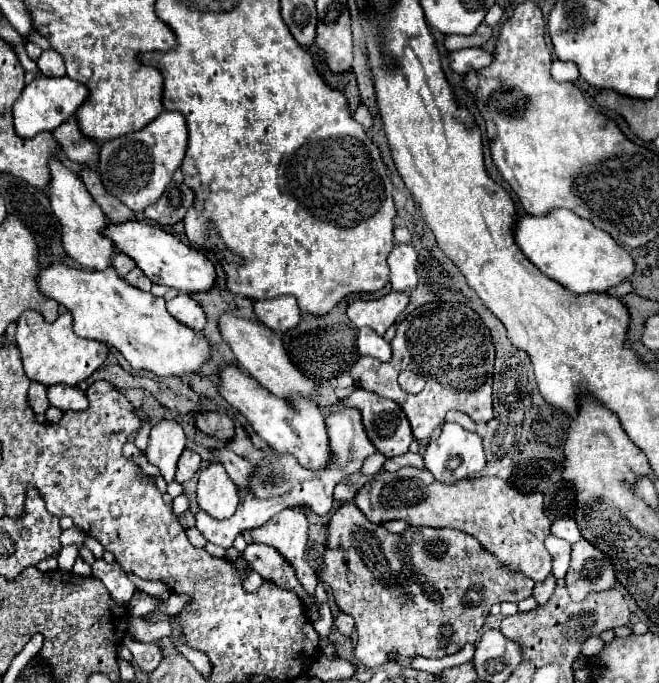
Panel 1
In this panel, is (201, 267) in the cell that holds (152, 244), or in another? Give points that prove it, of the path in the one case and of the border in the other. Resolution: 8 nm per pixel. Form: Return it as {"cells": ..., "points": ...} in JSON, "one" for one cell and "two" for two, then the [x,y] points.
{"cells":"one","points":[[182,259]]}

